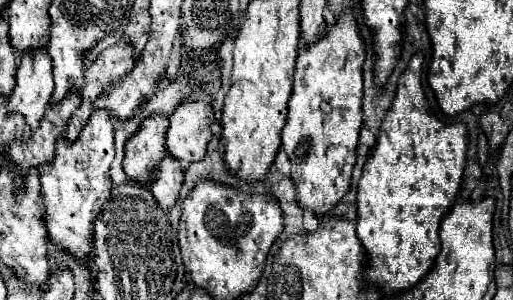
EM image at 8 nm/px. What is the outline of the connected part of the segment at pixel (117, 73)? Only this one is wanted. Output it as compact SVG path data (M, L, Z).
M117 43L113 47L107 47L101 55L97 55L91 67L85 69L85 87L81 91L81 105L71 115L65 131L69 139L79 137L79 131L83 129L83 123L89 119L97 97L111 85L111 81L127 75L135 67L135 61L137 61L135 47L131 47L131 43Z

